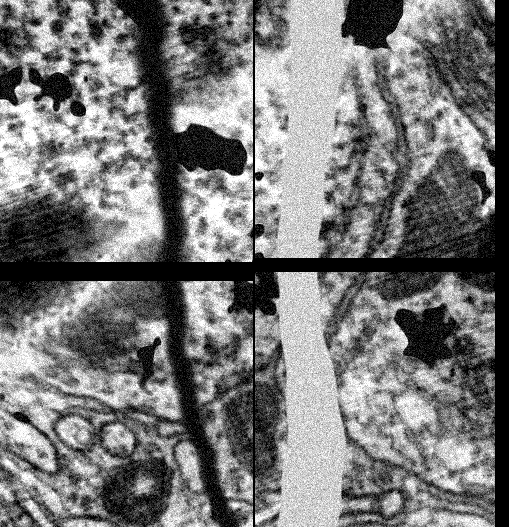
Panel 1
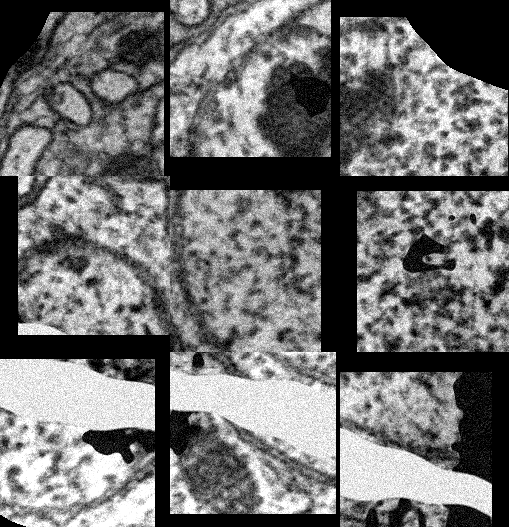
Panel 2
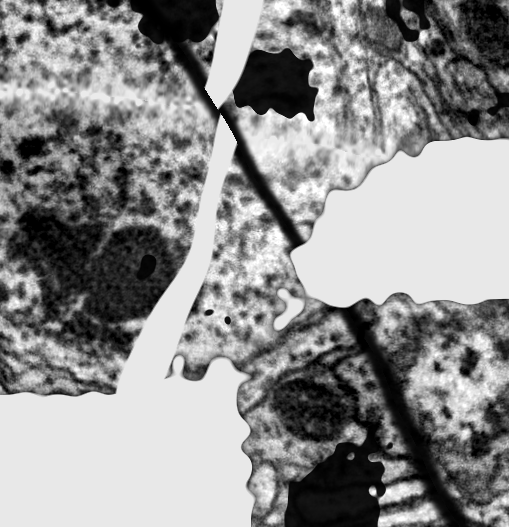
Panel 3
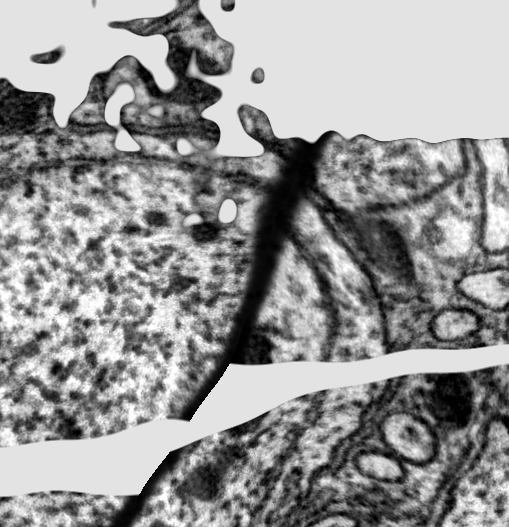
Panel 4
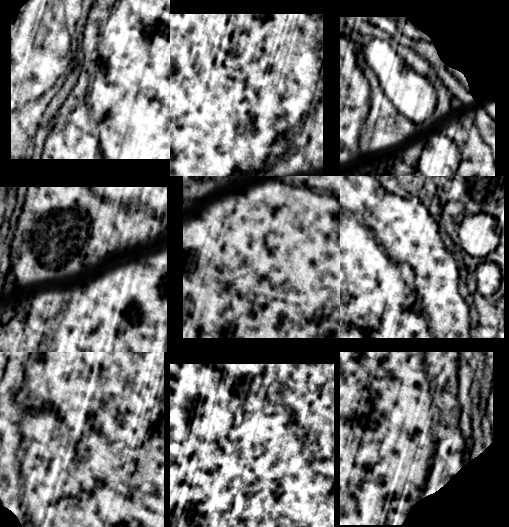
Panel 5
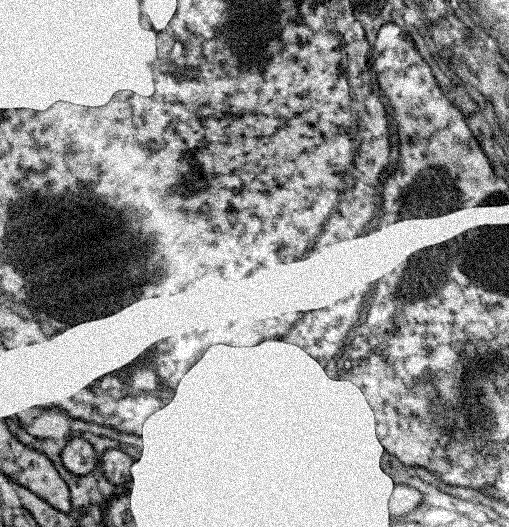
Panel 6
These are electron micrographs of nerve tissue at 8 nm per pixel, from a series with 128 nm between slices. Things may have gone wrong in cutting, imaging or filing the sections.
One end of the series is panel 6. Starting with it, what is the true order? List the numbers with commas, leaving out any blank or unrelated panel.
6, 1, 3, 2, 4, 5

